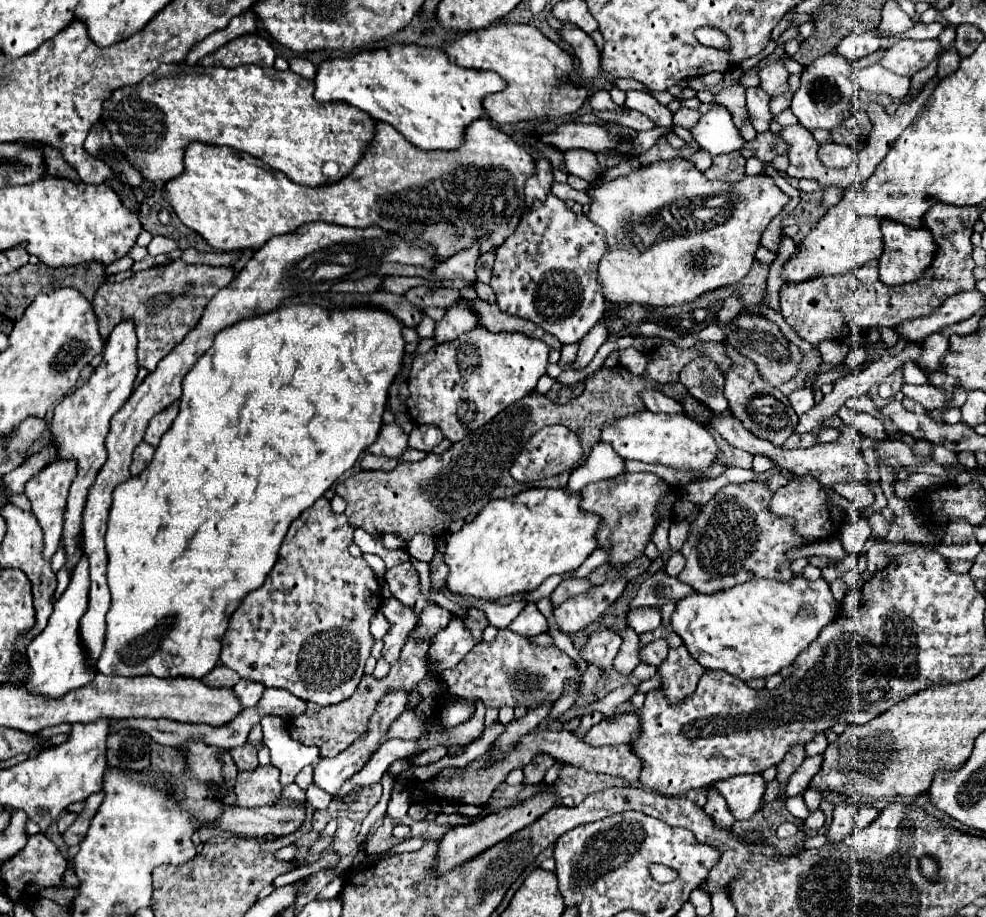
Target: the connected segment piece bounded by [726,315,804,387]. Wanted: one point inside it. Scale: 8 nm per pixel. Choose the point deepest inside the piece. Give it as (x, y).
(778, 360)

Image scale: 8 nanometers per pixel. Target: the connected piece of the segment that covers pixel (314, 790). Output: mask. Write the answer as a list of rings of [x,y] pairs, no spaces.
[[[311,783],[306,791],[306,801],[309,802],[316,810],[326,809],[332,800],[325,791],[320,790],[314,783]]]

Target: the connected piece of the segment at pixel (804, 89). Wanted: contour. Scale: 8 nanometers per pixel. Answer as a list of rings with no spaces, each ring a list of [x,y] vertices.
[[[826,53],[814,59],[800,77],[800,89],[792,97],[792,113],[806,129],[834,129],[850,115],[850,101],[858,93],[854,81],[854,67],[838,53]]]

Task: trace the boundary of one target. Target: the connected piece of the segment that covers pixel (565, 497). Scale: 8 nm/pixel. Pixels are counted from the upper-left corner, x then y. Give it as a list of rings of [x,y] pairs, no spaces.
[[[528,489],[516,497],[490,501],[472,523],[460,531],[450,533],[444,549],[444,563],[448,565],[446,585],[454,595],[470,595],[476,599],[500,599],[514,593],[528,593],[536,589],[550,575],[564,575],[578,569],[584,559],[596,549],[596,531],[600,517],[580,513],[580,495],[566,493],[564,489]]]

